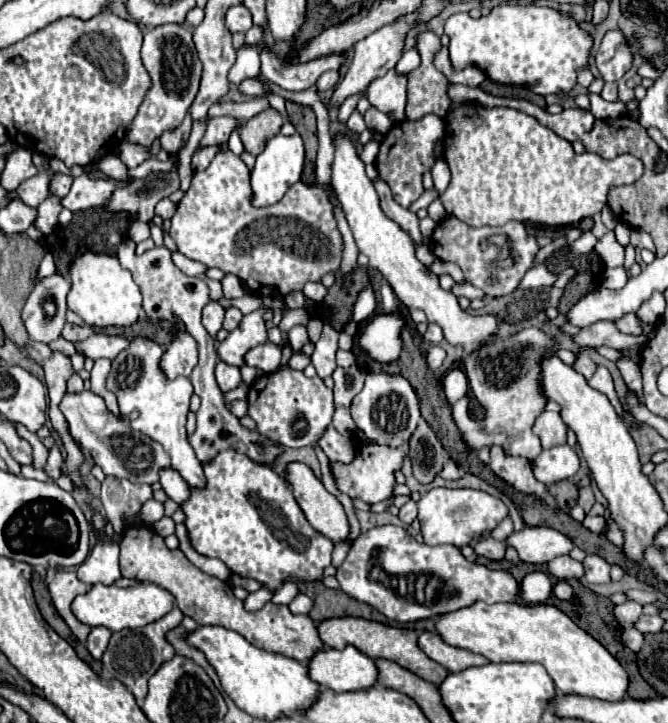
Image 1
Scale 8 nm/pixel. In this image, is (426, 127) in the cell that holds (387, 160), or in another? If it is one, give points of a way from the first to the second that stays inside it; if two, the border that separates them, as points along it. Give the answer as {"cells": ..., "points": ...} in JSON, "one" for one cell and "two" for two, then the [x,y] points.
{"cells":"one","points":[[409,144]]}

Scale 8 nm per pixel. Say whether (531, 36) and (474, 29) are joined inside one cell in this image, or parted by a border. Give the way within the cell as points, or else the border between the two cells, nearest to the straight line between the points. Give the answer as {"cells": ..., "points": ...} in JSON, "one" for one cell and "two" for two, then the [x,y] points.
{"cells":"one","points":[[502,34]]}

